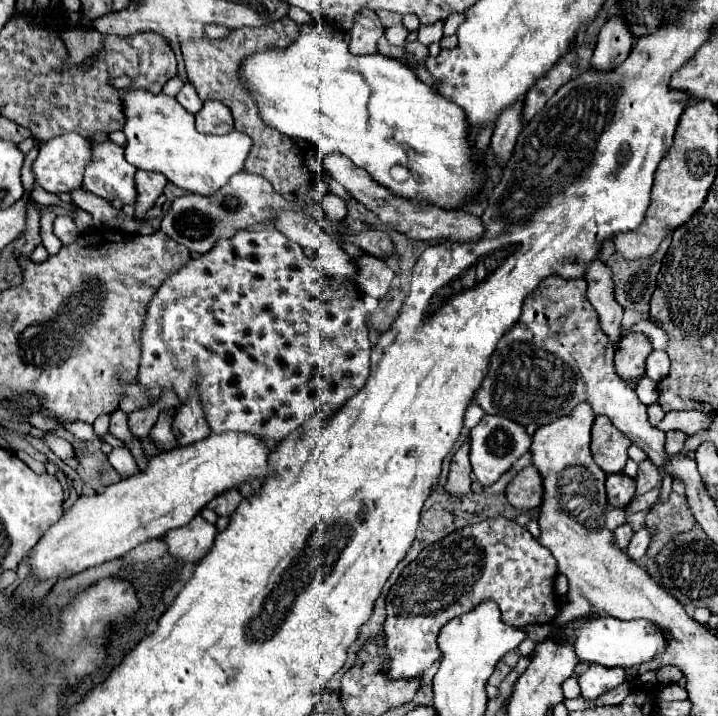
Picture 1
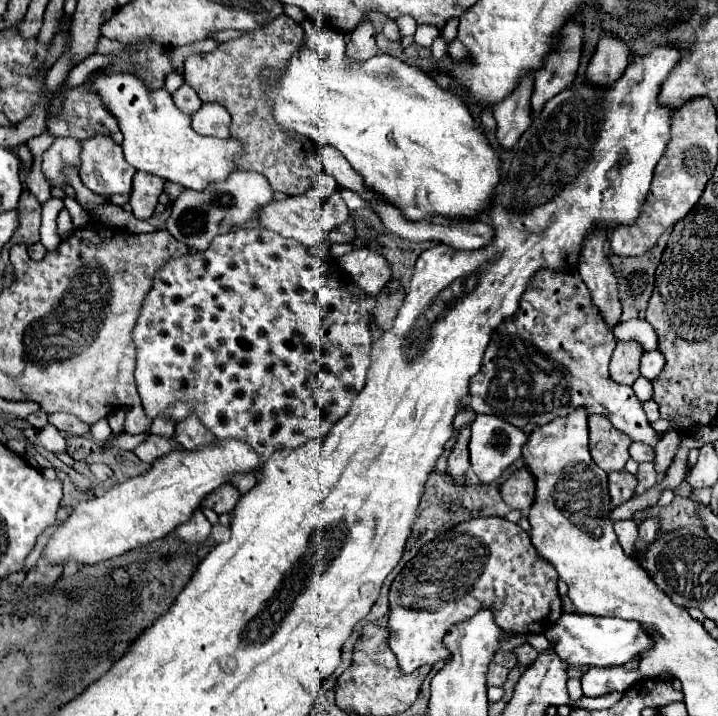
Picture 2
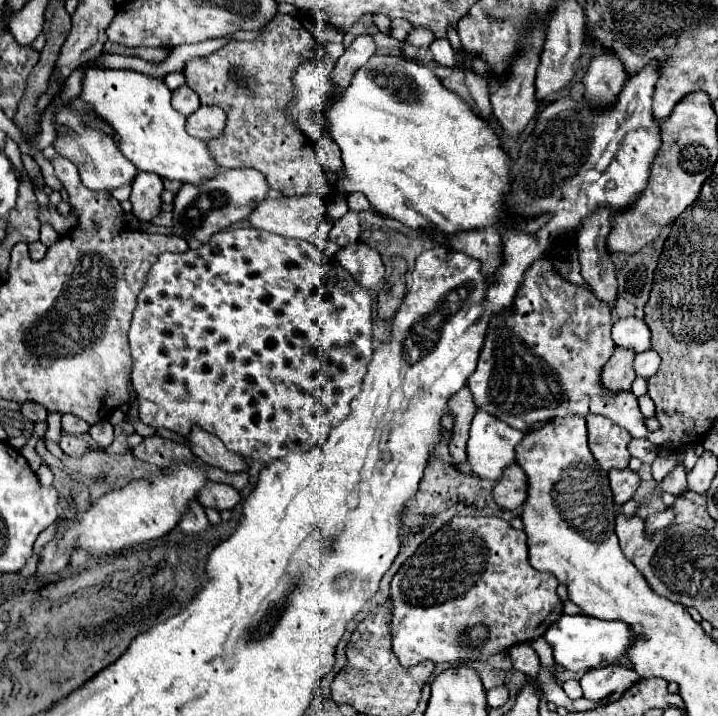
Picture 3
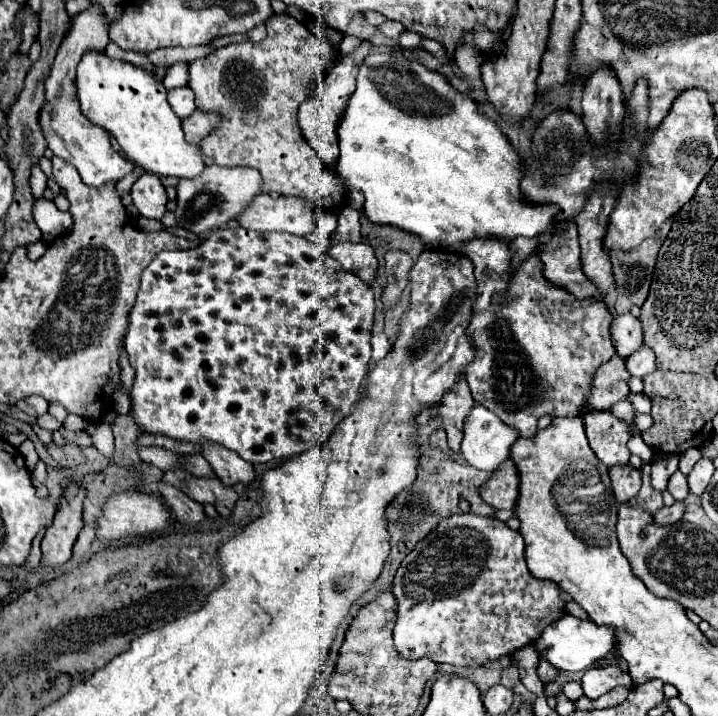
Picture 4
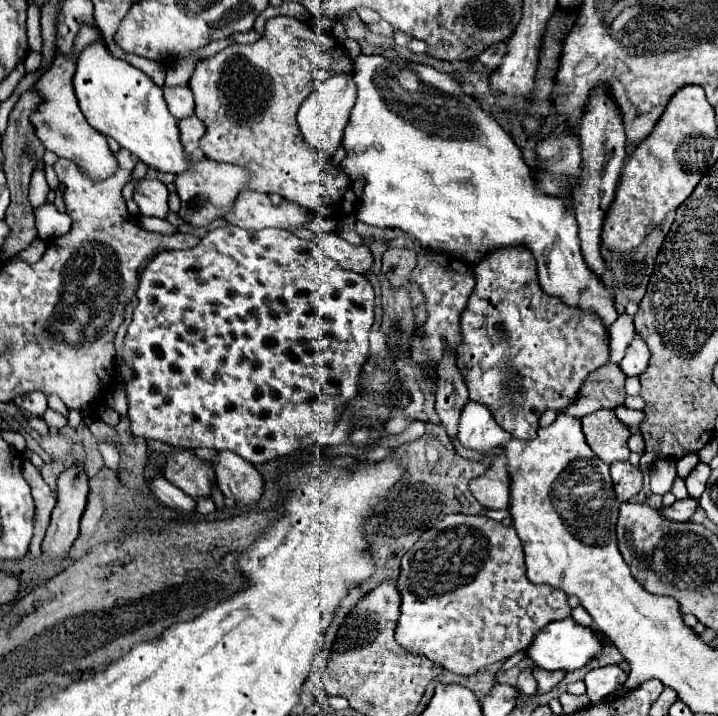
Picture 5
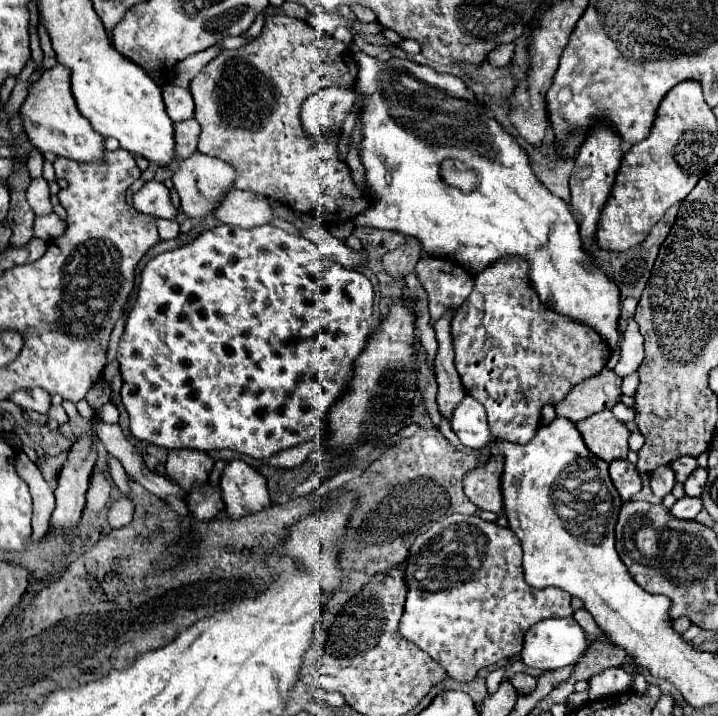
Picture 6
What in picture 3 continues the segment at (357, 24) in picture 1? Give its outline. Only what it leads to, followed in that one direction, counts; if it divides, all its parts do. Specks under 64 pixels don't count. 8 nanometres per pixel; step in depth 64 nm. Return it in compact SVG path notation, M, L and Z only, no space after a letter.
M358 34L352 42L350 48L346 48L346 52L338 58L336 68L332 72L332 78L336 84L340 86L348 86L352 72L360 66L364 66L372 56L376 54L376 44L374 38L370 34Z

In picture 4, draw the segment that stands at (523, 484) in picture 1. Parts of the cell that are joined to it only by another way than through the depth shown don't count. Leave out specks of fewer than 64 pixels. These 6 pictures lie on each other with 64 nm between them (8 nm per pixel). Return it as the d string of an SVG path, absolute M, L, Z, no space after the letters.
M506 460L504 466L500 466L500 472L492 476L484 488L482 488L482 498L494 506L496 510L514 510L520 494L520 476L512 460Z

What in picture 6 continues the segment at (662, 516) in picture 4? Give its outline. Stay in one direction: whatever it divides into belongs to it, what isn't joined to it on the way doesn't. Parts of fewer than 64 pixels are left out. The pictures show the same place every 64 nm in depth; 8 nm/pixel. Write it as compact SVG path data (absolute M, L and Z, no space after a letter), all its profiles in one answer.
M684 496L684 498L676 500L676 504L670 508L670 514L680 518L680 520L694 520L700 510L702 510L702 500L700 498Z

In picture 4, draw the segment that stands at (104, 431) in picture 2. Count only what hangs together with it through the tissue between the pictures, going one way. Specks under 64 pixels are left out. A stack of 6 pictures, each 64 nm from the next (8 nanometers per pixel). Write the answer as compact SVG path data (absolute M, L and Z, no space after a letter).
M100 422L96 424L96 430L92 434L92 442L94 446L112 460L112 452L114 452L114 436L112 436L112 426L108 422Z

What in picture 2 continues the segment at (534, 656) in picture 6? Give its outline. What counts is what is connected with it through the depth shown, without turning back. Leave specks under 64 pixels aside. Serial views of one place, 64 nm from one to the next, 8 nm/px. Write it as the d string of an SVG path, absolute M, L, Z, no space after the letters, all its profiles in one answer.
M562 614L554 628L546 630L546 638L558 652L558 656L570 666L624 666L626 662L640 658L654 648L654 638L636 620L608 618L608 616L582 616Z

